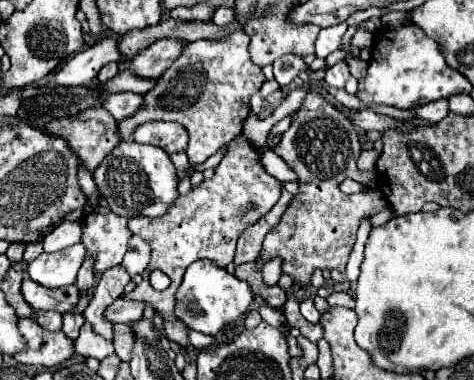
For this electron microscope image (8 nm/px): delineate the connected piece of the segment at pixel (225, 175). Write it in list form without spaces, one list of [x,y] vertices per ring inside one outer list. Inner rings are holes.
[[[238,134],[228,144],[228,150],[220,160],[220,164],[216,166],[214,176],[198,186],[192,186],[190,194],[176,198],[168,206],[166,214],[158,218],[144,218],[144,216],[128,218],[128,228],[134,234],[140,234],[150,244],[152,260],[142,274],[142,282],[134,288],[134,292],[124,294],[122,298],[150,302],[152,308],[162,316],[168,338],[178,346],[186,348],[188,328],[184,326],[184,322],[172,316],[172,306],[176,302],[174,294],[182,282],[186,268],[202,258],[214,262],[218,268],[226,268],[234,260],[238,236],[272,210],[272,206],[280,198],[280,186],[282,182],[276,182],[276,178],[272,178],[268,172],[262,170],[258,162],[258,148],[252,146],[242,134]],[[152,270],[162,270],[164,274],[170,276],[172,282],[166,290],[156,292],[150,286],[148,276]]]

